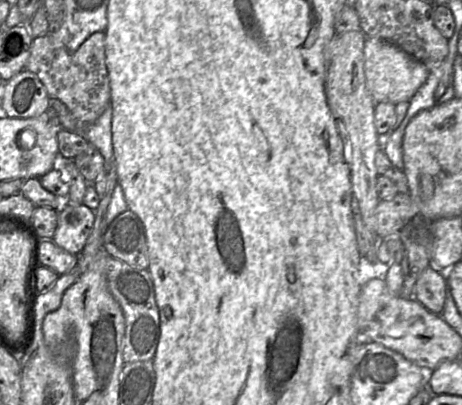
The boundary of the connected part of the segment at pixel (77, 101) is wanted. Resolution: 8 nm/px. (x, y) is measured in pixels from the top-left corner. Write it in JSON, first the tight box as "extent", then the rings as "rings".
{"extent":[26,31,110,128],"rings":[[[57,31],[35,37],[26,70],[37,75],[50,98],[62,101],[82,128],[91,126],[110,105],[110,85],[105,57],[105,32],[90,35],[75,52],[69,52]]]}

